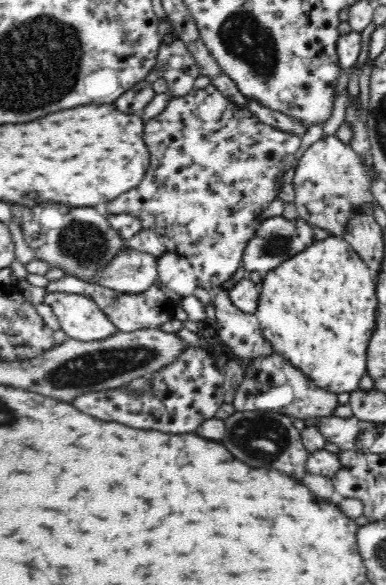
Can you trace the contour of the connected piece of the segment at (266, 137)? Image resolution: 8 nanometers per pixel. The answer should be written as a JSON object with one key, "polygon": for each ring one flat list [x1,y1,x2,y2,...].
{"polygon":[[211,84,204,89,193,87,180,97,171,97,163,112,144,124,143,138,151,155,149,168,141,184,107,204,106,214,137,217,143,230,157,234,166,251,189,261,199,287,215,291,242,266,245,248,255,236,257,224,262,222,263,210,277,198,283,174,297,162,295,154,302,138,259,122,249,109,231,102]]}

